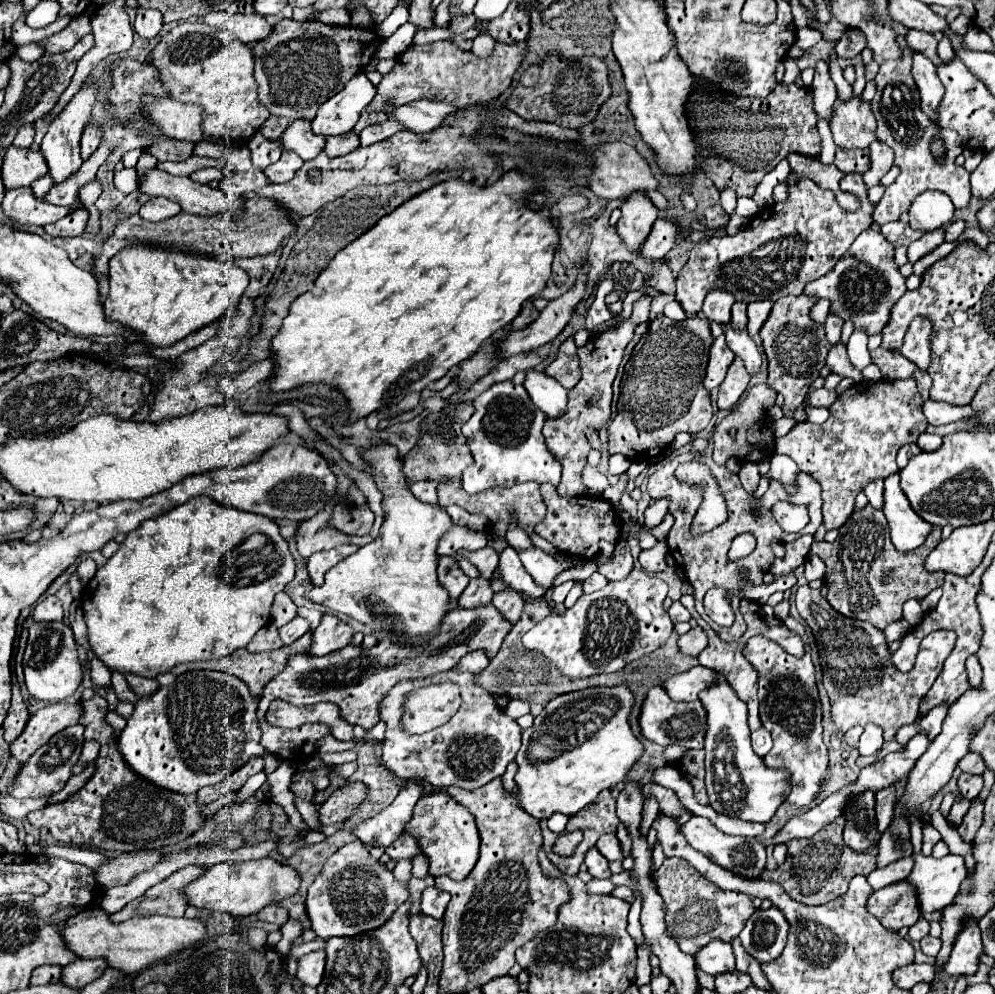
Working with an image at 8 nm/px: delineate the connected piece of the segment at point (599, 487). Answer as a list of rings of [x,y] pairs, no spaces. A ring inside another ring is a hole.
[[[586,464],[584,472],[582,472],[582,484],[584,484],[588,490],[592,490],[592,492],[602,492],[606,486],[610,486],[608,480],[606,480],[606,476],[600,474],[600,472],[598,472],[594,466],[590,466],[590,464]]]

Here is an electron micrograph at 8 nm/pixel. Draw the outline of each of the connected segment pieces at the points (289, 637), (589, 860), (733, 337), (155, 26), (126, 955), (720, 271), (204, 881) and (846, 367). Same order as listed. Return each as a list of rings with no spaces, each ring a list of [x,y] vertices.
[[[296,616],[294,620],[290,620],[288,624],[284,624],[284,626],[280,628],[280,638],[282,638],[284,644],[292,644],[292,642],[298,640],[300,636],[304,636],[306,632],[310,632],[310,624],[308,624],[304,618]]]
[[[596,848],[588,850],[584,864],[588,866],[588,872],[590,872],[594,878],[610,878],[610,876],[612,876],[612,872],[610,872],[610,868],[608,868],[608,860],[606,860]]]
[[[728,322],[728,324],[724,324],[724,334],[726,334],[726,344],[728,344],[728,348],[744,360],[746,370],[748,370],[750,374],[758,374],[762,358],[760,358],[760,352],[758,352],[758,348],[756,348],[754,340],[748,336],[748,332],[746,332],[746,330],[736,330],[736,328]]]
[[[138,8],[134,22],[140,38],[154,38],[162,30],[162,16],[160,12],[154,12],[154,10]]]
[[[94,906],[86,908],[80,914],[66,920],[62,928],[62,940],[66,948],[80,960],[104,958],[110,968],[116,968],[124,974],[134,974],[150,964],[178,952],[186,944],[194,944],[206,936],[206,928],[202,928],[202,920],[196,918],[168,918],[168,916],[144,916],[130,918],[122,924],[112,924],[108,914]]]
[[[844,176],[840,188],[860,200],[860,206],[854,212],[840,208],[834,192],[818,188],[809,178],[801,178],[800,182],[790,186],[788,200],[770,206],[768,212],[762,208],[738,234],[724,238],[710,236],[708,240],[698,242],[676,278],[676,302],[684,308],[686,316],[701,311],[708,288],[726,290],[742,302],[774,302],[782,296],[802,294],[808,282],[828,274],[848,252],[858,234],[872,224],[872,204],[866,196],[868,188],[862,182],[862,176]]]
[[[272,858],[248,862],[222,862],[206,868],[206,872],[184,888],[186,902],[194,908],[226,912],[232,916],[252,916],[270,904],[292,896],[300,886],[300,876],[292,866],[278,864]]]
[[[838,342],[838,344],[832,346],[826,364],[830,366],[830,370],[834,374],[840,374],[844,378],[852,378],[854,382],[860,382],[862,380],[862,372],[852,366],[852,362],[848,360],[848,354],[846,354],[846,346],[842,342]]]

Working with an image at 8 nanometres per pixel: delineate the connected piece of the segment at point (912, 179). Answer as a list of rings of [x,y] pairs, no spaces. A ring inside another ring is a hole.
[[[896,36],[896,40],[900,42],[900,46],[904,46],[904,56],[898,64],[894,64],[890,60],[880,66],[880,72],[876,76],[876,96],[870,102],[872,114],[876,116],[876,122],[878,122],[876,136],[880,142],[884,142],[886,146],[890,146],[894,150],[894,164],[900,168],[898,178],[894,180],[894,184],[890,184],[886,188],[880,204],[874,210],[874,222],[880,226],[894,222],[900,218],[902,212],[908,212],[912,200],[918,194],[922,194],[924,190],[938,190],[938,192],[948,194],[956,208],[964,208],[970,200],[970,182],[968,182],[970,174],[962,166],[954,164],[954,158],[958,154],[962,154],[962,150],[964,150],[962,138],[956,132],[946,130],[946,148],[948,148],[946,158],[942,162],[936,162],[934,156],[930,156],[930,136],[934,136],[934,132],[938,132],[938,126],[930,124],[930,120],[926,120],[926,114],[920,110],[920,104],[918,104],[918,90],[910,76],[914,52],[902,36]],[[886,86],[904,86],[902,90],[908,88],[906,98],[904,98],[904,94],[900,94],[900,108],[896,108],[896,104],[894,104],[894,108],[884,106],[884,88]]]

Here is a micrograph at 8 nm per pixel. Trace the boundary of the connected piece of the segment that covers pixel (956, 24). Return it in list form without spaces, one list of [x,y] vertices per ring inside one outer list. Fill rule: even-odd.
[[[960,14],[951,24],[950,28],[957,34],[964,35],[972,26],[972,21],[967,16]]]

